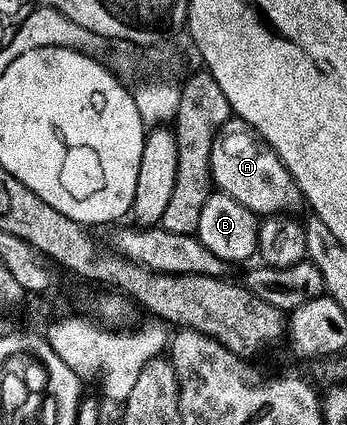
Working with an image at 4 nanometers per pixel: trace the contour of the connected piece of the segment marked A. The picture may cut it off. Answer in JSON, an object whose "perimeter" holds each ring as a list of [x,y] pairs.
{"perimeter":[[[238,117],[229,118],[218,131],[210,152],[210,172],[213,187],[219,193],[238,200],[238,204],[257,216],[284,214],[301,205],[300,190],[280,157],[250,124]]]}

